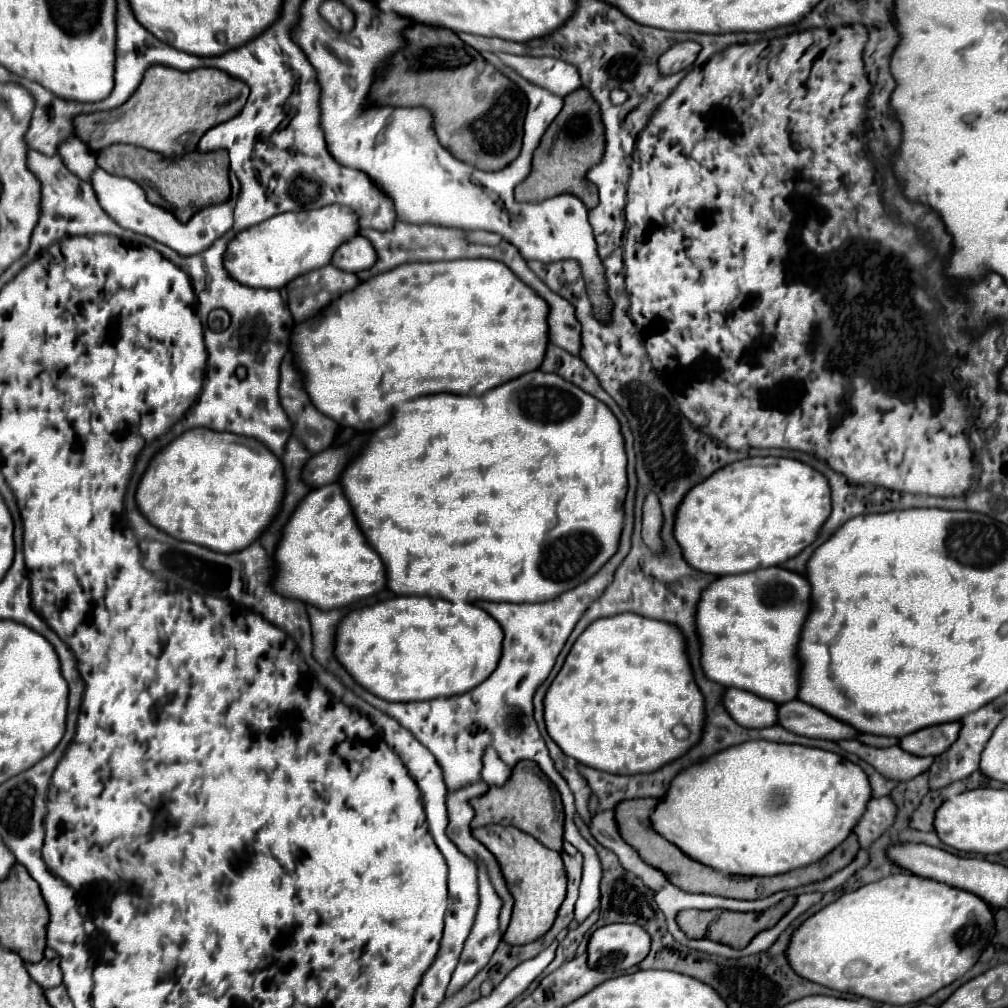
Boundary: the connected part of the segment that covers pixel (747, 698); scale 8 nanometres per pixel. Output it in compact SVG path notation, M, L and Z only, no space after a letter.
M729 688L723 702L731 718L745 728L769 728L777 724L779 706L771 700L763 700L739 688Z

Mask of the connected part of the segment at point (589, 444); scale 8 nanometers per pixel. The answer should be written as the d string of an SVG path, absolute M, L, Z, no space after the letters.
M539 370L523 374L483 396L431 394L403 402L395 410L391 422L371 434L367 444L361 448L361 454L355 456L347 472L339 478L339 484L353 506L363 534L369 534L369 544L385 562L387 586L395 594L419 594L445 598L449 602L543 602L577 588L599 572L617 552L625 524L625 496L629 490L625 440L613 412L601 400L595 400L595 396L575 388L575 384L563 380L561 376Z

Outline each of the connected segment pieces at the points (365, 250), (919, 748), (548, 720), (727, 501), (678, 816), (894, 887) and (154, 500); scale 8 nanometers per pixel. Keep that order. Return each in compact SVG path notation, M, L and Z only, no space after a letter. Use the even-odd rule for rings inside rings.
M355 236L353 240L339 246L331 264L345 272L361 272L369 270L377 262L377 252L371 242L363 236Z
M961 722L937 724L901 738L899 746L915 756L939 756L957 740L959 730L961 730Z
M619 614L619 616L611 616L611 618L603 618L603 620L595 620L593 624L587 626L587 630L577 638L577 642L573 644L563 668L559 670L557 678L551 682L547 694L545 694L545 724L547 724L547 732L549 736L559 744L559 748L575 758L579 764L589 766L589 768L597 768L609 774L619 774L619 776L633 776L633 774L647 774L647 772L655 772L667 764L671 764L673 760L681 758L683 754L687 754L703 736L703 728L705 728L705 698L701 688L695 684L693 678L693 670L689 664L689 656L685 652L687 644L685 644L685 636L681 632L681 628L673 626L671 622L663 622L663 620L655 620L655 618L645 618L645 616L635 616L635 614ZM677 724L683 724L689 730L689 736L685 740L677 740L673 736L673 728Z
M745 458L737 464L729 464L727 468L723 468L723 472L717 472L715 476L709 476L703 484L695 486L689 494L687 500L683 500L683 506L679 506L679 516L675 520L675 538L683 544L683 556L687 556L687 562L695 568L699 568L701 572L707 574L717 574L717 576L725 576L725 574L743 574L743 572L751 572L757 568L769 568L769 566L779 566L783 562L787 562L789 558L795 558L803 548L807 548L809 544L815 542L821 526L825 524L825 520L831 516L831 488L827 478L813 470L811 466L793 460L793 458Z
M753 740L735 748L727 748L719 754L715 754L711 760L705 760L703 764L691 766L687 770L683 770L673 782L671 782L671 792L667 792L667 796L659 802L659 808L655 810L655 816L651 816L653 828L665 836L667 840L673 840L675 846L679 846L681 850L685 850L693 860L699 860L701 864L707 864L719 872L725 874L739 874L739 876L777 876L777 874L785 874L803 866L809 866L817 860L821 860L823 856L827 856L831 850L835 850L857 826L857 822L861 820L861 816L867 810L867 804L871 800L871 784L867 774L853 762L827 752L827 750L819 750L819 748L807 748L807 746L799 746L799 744L777 744L777 742L765 742L765 740ZM775 798L783 798L783 804L775 806Z
M895 874L843 894L825 906L793 934L787 952L791 968L821 986L861 994L887 1004L913 1004L929 998L971 970L993 936L993 910L979 896L915 874Z
M193 428L161 450L137 488L139 510L177 540L233 554L251 546L283 506L283 464L259 440Z

